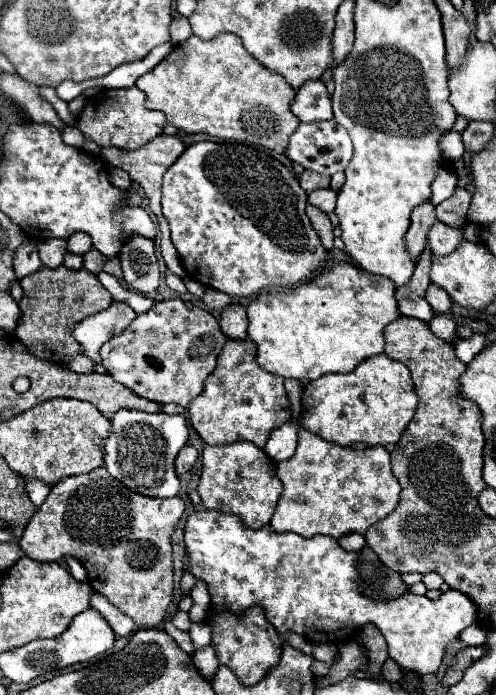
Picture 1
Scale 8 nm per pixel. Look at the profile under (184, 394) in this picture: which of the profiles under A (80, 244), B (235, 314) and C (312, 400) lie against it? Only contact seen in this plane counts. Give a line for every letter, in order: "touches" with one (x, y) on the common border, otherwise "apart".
A: apart
B: touches (222, 331)
C: apart

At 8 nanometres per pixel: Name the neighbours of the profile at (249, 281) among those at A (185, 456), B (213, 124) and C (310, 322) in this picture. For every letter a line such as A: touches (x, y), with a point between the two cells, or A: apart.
A: apart
B: touches (262, 148)
C: touches (310, 279)

